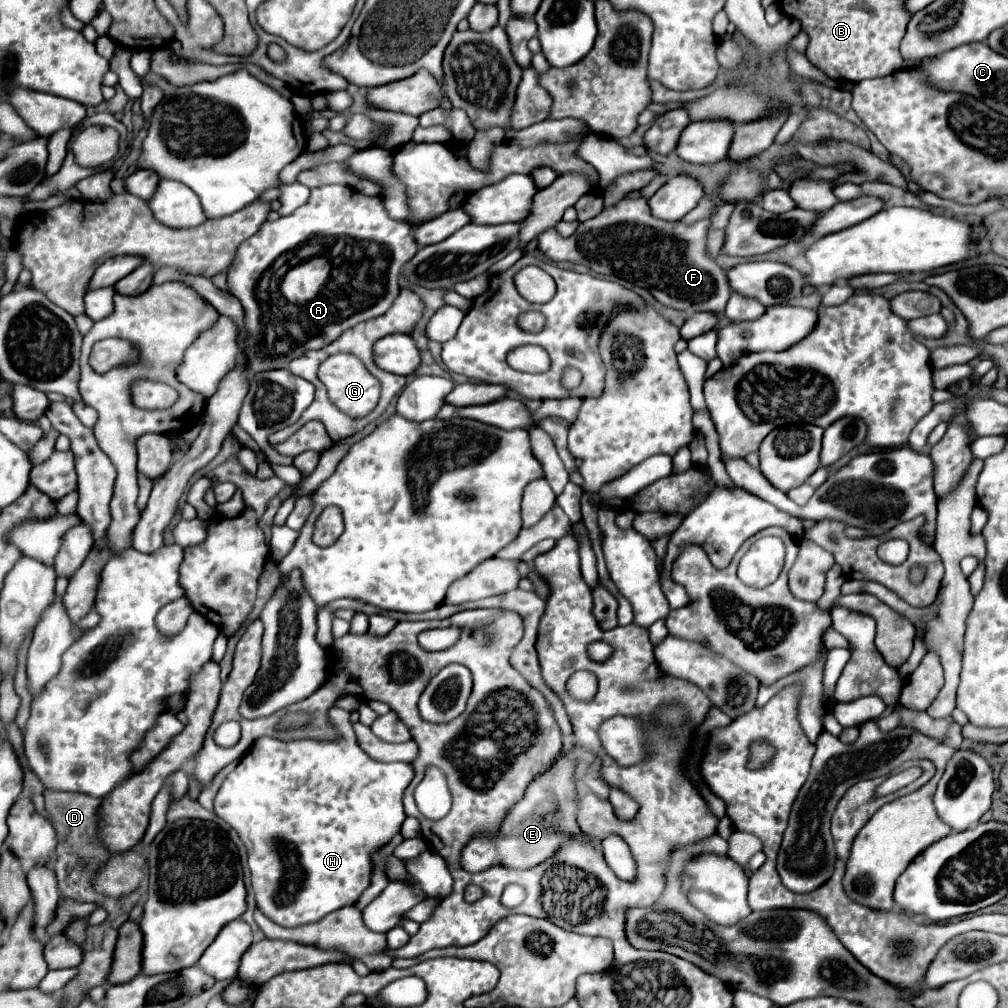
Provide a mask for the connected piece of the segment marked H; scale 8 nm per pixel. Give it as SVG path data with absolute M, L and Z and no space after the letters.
M332 706L328 710L328 718L330 718L330 724L334 726L334 730L338 732L338 738L334 738L334 740L314 740L314 738L278 740L278 738L270 738L270 736L258 738L252 744L252 748L244 754L244 758L236 766L236 770L228 774L228 778L224 780L224 784L218 790L218 796L214 800L214 812L224 822L228 822L238 832L240 840L246 844L248 866L250 866L250 872L252 872L252 888L254 888L254 898L256 898L258 908L272 922L276 922L280 926L286 926L286 928L312 924L312 922L322 920L326 914L330 914L338 908L352 906L358 900L358 896L362 894L362 890L370 884L370 868L372 868L370 866L370 854L372 854L372 850L386 844L394 834L398 834L400 828L402 828L402 822L406 820L404 806L402 806L402 794L414 778L412 764L408 764L408 762L388 762L388 764L386 762L376 762L366 752L362 752L362 748L358 748L358 744L356 744L354 732L352 732L350 712Z

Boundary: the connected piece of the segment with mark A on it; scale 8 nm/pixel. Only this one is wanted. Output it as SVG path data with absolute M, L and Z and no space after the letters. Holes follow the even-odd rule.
M322 186L310 192L310 198L304 206L300 206L294 214L278 218L276 222L264 222L260 230L244 240L236 256L232 260L232 266L228 268L228 292L234 294L246 312L246 328L250 332L248 340L244 342L244 352L248 358L248 368L252 374L272 368L286 368L290 360L296 356L302 356L308 350L318 350L336 340L344 330L356 326L358 322L376 318L384 314L392 302L396 300L400 288L398 278L402 272L402 266L418 252L418 244L412 236L412 224L402 220L392 220L378 196L364 196L348 186ZM308 238L332 238L338 248L332 254L312 256L310 260L298 262L296 266L290 266L286 274L278 280L278 284L260 290L260 280L266 274L268 268L286 252L298 250Z

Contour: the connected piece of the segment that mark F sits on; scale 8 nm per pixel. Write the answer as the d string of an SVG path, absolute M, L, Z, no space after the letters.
M736 164L734 172L726 178L720 190L720 200L714 196L704 196L700 204L678 222L656 220L650 214L648 202L644 198L620 200L616 206L604 208L598 216L582 222L576 232L568 238L556 234L554 228L538 236L540 250L550 260L566 260L588 266L592 272L602 276L618 276L640 288L646 288L660 304L674 310L710 312L724 316L726 302L732 294L728 288L728 278L722 268L716 266L712 258L706 256L706 232L710 226L710 210L720 202L742 202L756 200L760 194L760 176L746 168L746 164Z

